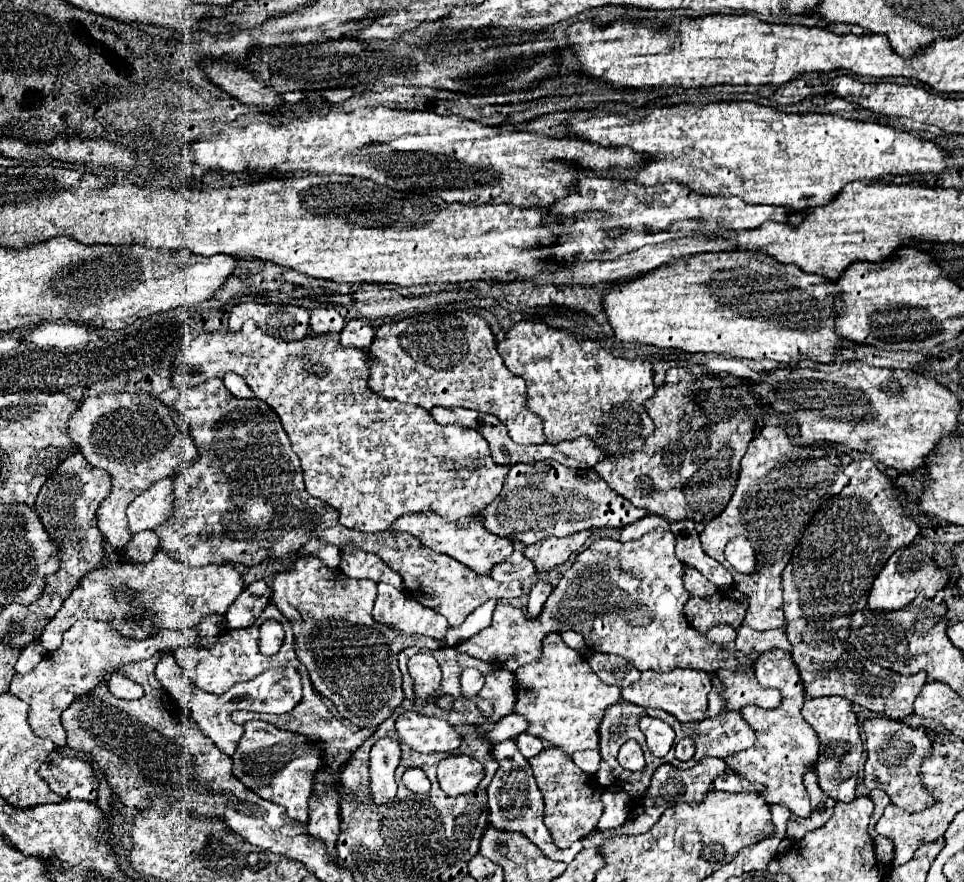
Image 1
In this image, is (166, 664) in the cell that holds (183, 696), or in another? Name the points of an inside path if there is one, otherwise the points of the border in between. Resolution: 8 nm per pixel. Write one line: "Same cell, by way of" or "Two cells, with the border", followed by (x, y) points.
Same cell, by way of (167, 682)

